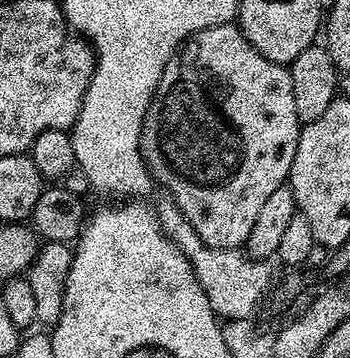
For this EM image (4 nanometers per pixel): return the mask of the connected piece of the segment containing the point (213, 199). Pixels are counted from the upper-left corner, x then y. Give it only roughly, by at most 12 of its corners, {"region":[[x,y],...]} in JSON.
{"region":[[194,32],[139,151],[205,246],[239,250],[287,183],[290,67]]}

